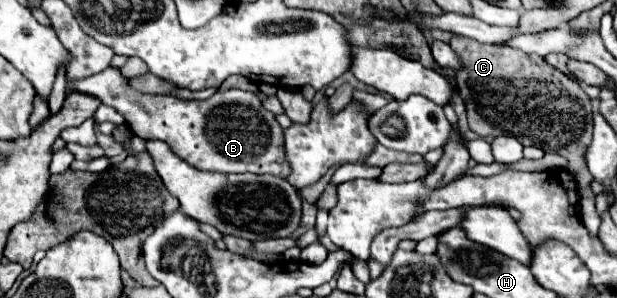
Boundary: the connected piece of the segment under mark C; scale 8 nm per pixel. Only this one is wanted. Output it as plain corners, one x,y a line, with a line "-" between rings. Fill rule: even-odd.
453,36
451,46
463,64
455,74
455,82
467,104
469,128
481,138
505,134
517,138
523,146
537,146
543,152
565,156
569,160
569,170
579,172
577,186
581,198
593,196
589,188
593,178
583,164
583,154
593,138
593,112
591,100
581,86
537,54
479,44
463,36

